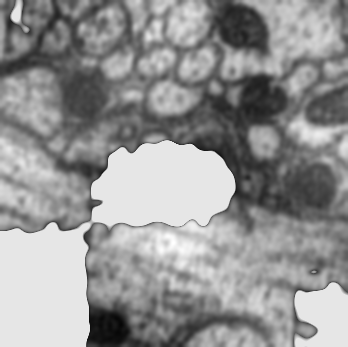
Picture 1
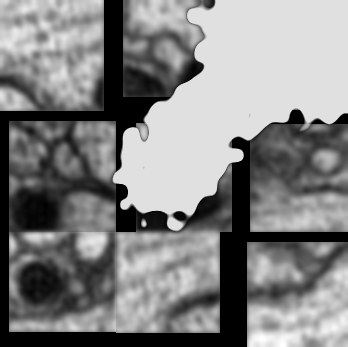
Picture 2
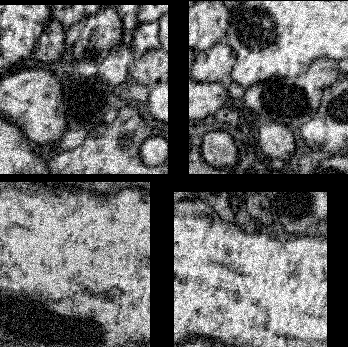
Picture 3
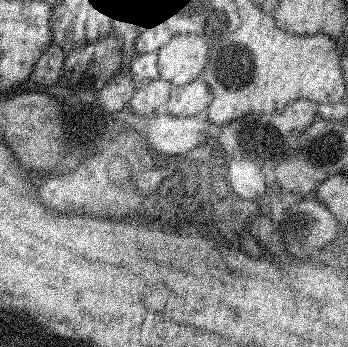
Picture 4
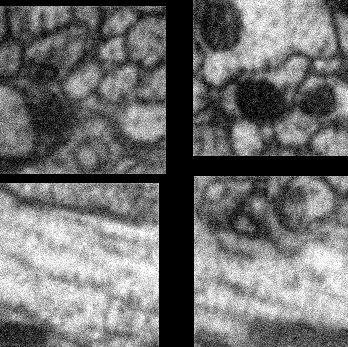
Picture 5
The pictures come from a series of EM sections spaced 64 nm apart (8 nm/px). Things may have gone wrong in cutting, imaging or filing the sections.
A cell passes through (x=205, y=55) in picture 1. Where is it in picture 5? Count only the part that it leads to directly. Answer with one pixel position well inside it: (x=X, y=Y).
(x=160, y=84)

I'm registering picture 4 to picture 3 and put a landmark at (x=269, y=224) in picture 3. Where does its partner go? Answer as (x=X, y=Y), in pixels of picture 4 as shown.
(x=273, y=247)

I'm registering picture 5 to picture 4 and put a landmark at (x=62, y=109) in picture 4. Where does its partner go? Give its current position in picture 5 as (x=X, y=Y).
(x=25, y=100)

